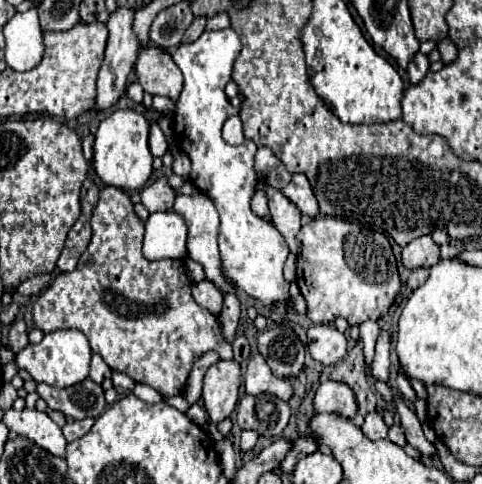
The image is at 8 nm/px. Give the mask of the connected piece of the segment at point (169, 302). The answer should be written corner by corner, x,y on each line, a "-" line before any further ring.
105,187
101,191
101,199
91,217
91,229
91,241
81,253
77,267
73,271
59,273
35,301
33,319
43,333
57,329
77,329
85,333
93,353
99,353
111,369
127,373
135,383
153,387
161,397
181,395
195,359
207,351
217,351
221,359
233,357
231,343
221,335
219,319
195,303
185,263
173,259
149,261
143,257
141,245
145,227
133,213
133,203
125,191
117,187

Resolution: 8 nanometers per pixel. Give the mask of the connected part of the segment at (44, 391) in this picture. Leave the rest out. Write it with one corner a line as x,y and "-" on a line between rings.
85,379
69,389
57,389
45,383
37,383
37,393
47,401
47,405
55,411
61,411
65,417
71,419
85,419
85,417
99,417
107,403
103,397
103,387
93,379

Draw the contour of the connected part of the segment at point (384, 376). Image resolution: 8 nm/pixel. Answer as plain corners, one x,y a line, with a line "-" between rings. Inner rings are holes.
385,329
379,331
373,359
373,375
381,381
389,381
389,333

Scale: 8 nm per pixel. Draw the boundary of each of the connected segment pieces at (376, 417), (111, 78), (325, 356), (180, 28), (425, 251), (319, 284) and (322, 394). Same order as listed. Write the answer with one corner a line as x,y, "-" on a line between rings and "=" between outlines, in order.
379,411
367,413
367,415
365,415
365,423
361,425
361,429
363,429
363,433
365,433
369,439
373,439
373,441
387,437
387,425
385,425
385,421
383,421
383,417
381,417
=
119,7
111,17
109,17
109,23
107,23
107,31
109,31
109,37
107,37
107,49
105,49
105,61
99,69
99,77
97,77
97,97
95,97
95,111
105,111
109,107
113,107
121,93
125,91
127,87
127,77
137,61
137,55
139,55
139,41
137,41
137,35
133,33
133,15
135,11
131,9
125,9
125,7
=
313,325
307,331
309,339
309,353
311,357
321,363
323,367
335,365
345,357
347,339
341,331
337,331
333,325
=
181,1
177,5
171,5
163,9
153,25
151,25
151,41
157,43
161,49
177,47
183,39
185,29
191,25
193,13
191,13
191,1
=
429,235
419,237
403,247
403,265
407,269
433,267
439,263
439,245
=
317,215
307,225
301,227
301,231
297,233
297,239
303,243
303,249
297,257
297,267
305,283
303,297
307,299
307,317
313,323
331,323
337,317
345,317
349,325
355,325
367,319
377,321
387,313
387,309
393,305
401,289
401,281
399,281
393,249
383,233
363,229
357,223
349,223
337,217
=
323,381
315,393
315,411
341,413
353,419
357,415
357,399
353,397
353,389
341,381

